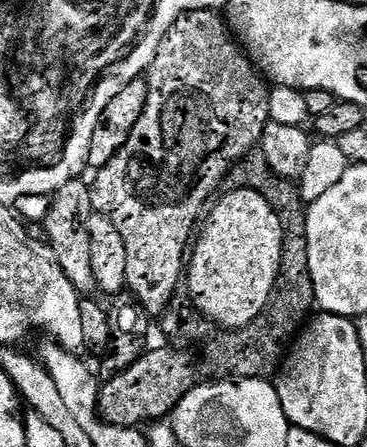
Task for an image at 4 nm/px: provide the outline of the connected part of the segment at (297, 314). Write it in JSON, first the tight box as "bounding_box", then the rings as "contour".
{"bounding_box":[161,155,315,379],"contour":[[[250,155],[247,157],[244,157],[242,161],[238,161],[236,165],[233,166],[232,169],[229,170],[229,173],[227,176],[225,176],[224,182],[223,182],[224,188],[226,190],[232,190],[232,189],[250,189],[251,191],[257,191],[259,195],[263,195],[264,199],[267,199],[268,203],[270,203],[271,207],[274,208],[275,213],[279,217],[280,223],[282,223],[282,233],[285,236],[283,239],[283,247],[282,247],[282,263],[279,267],[279,273],[278,273],[278,279],[277,282],[274,285],[274,289],[271,291],[269,302],[267,303],[265,310],[257,317],[255,320],[250,323],[249,326],[247,326],[245,329],[238,329],[236,331],[222,331],[215,323],[208,321],[206,318],[198,318],[198,312],[196,311],[196,308],[191,300],[191,293],[190,293],[190,287],[189,287],[189,280],[188,278],[181,278],[179,283],[176,284],[175,289],[175,295],[172,297],[172,302],[169,304],[168,308],[165,310],[165,312],[162,314],[161,320],[163,320],[163,329],[165,332],[169,333],[177,333],[181,329],[181,325],[185,321],[193,321],[196,318],[199,320],[197,323],[197,333],[201,337],[209,337],[209,359],[212,363],[212,365],[221,373],[222,376],[231,378],[231,379],[255,379],[256,377],[262,378],[262,379],[269,379],[274,376],[280,370],[290,348],[291,348],[291,342],[296,338],[299,330],[310,320],[311,314],[314,312],[315,309],[315,287],[312,286],[312,279],[311,279],[311,269],[308,267],[308,243],[307,243],[307,235],[305,234],[305,214],[306,214],[306,202],[302,201],[301,195],[298,189],[298,186],[294,184],[292,181],[284,181],[283,178],[277,177],[275,175],[275,171],[271,171],[271,167],[267,163],[267,159],[265,157],[262,157],[260,155]]]}

